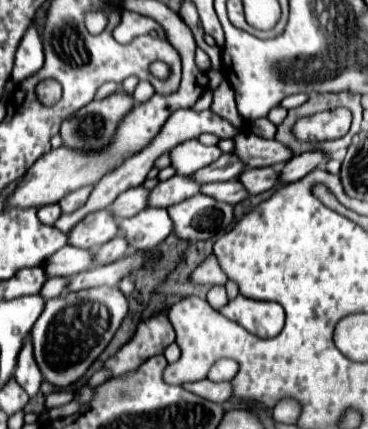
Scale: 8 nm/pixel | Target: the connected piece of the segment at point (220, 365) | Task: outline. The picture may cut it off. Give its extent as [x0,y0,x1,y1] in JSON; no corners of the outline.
[208,359,238,381]

